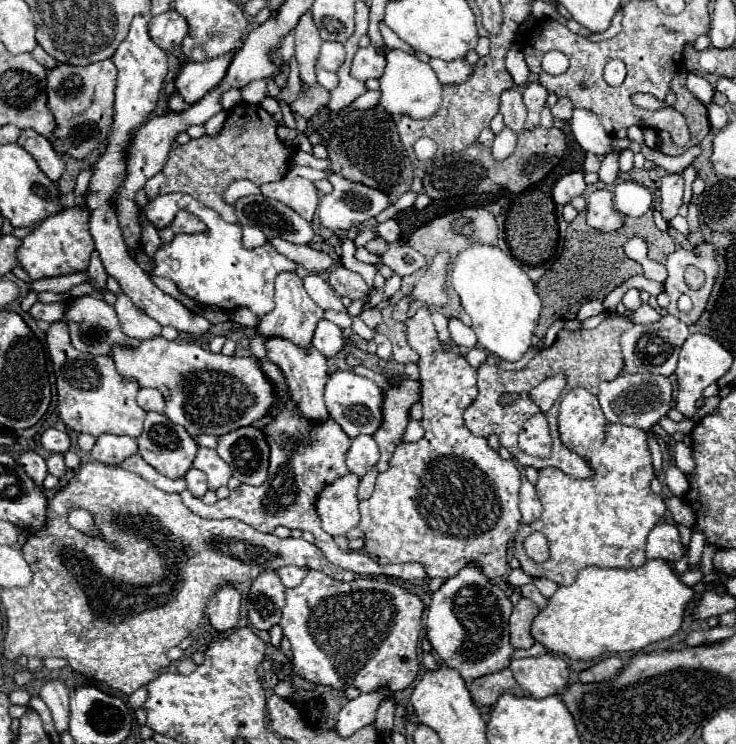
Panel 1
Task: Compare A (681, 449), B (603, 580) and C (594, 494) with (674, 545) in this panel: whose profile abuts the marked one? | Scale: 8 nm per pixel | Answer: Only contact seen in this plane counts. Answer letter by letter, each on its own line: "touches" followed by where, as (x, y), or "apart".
A: apart
B: touches (660, 559)
C: touches (647, 537)

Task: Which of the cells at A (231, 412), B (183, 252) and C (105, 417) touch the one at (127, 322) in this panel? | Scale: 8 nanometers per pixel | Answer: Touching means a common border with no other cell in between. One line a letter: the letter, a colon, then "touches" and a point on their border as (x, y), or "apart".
A: touches (150, 338)
B: apart
C: apart

